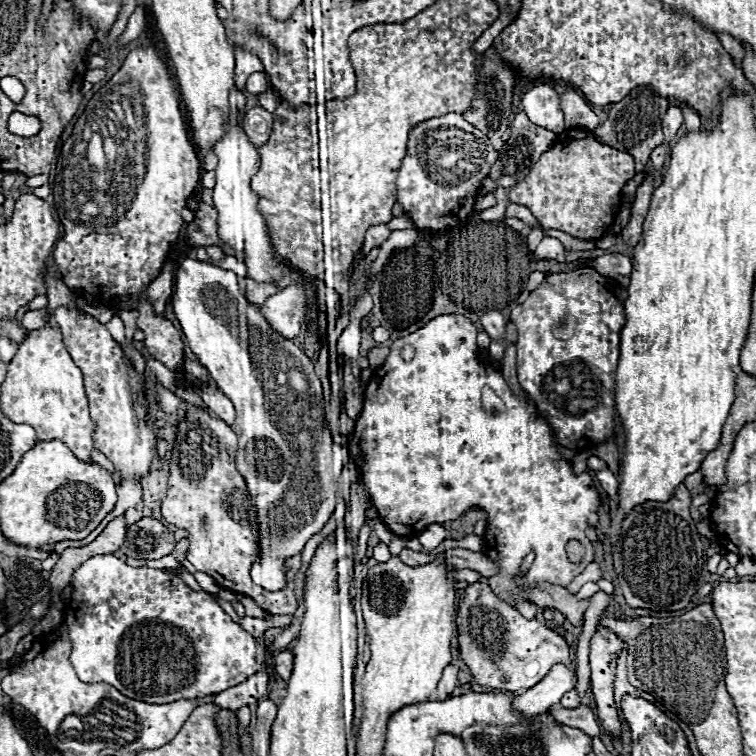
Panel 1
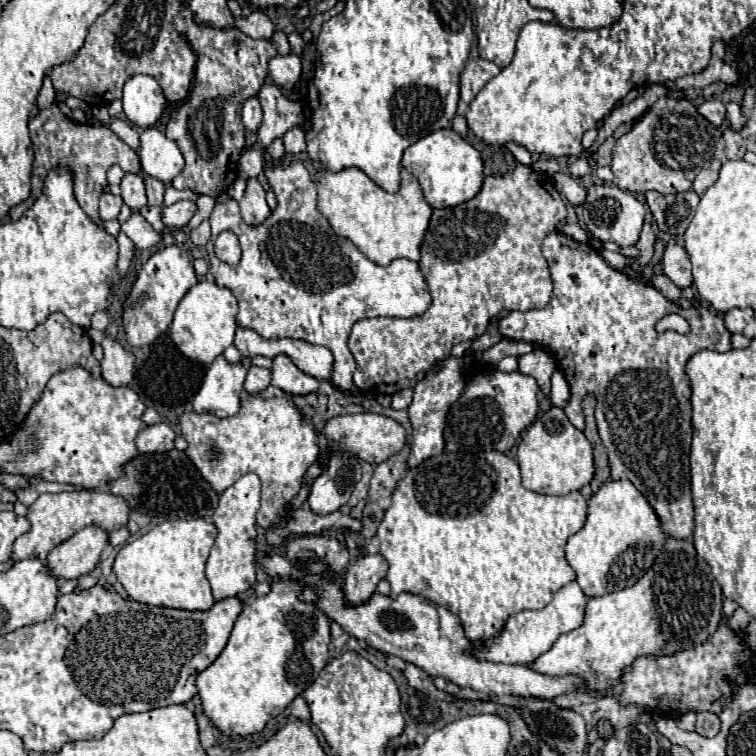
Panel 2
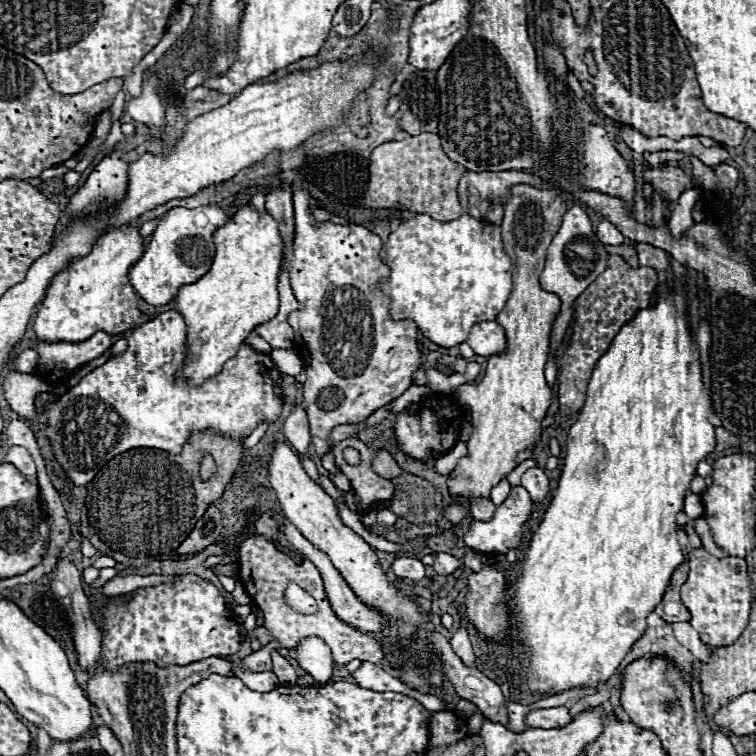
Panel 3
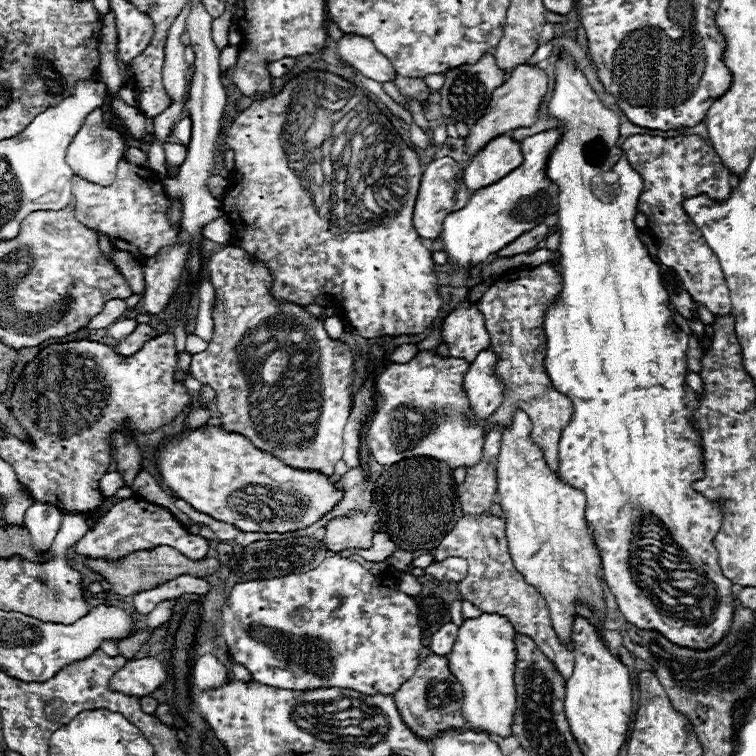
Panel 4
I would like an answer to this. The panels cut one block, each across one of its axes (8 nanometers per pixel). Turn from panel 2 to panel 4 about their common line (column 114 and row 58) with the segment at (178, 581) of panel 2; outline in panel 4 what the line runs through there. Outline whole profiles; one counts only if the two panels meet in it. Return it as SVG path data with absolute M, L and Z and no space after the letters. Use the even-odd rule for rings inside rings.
M562 52L560 60L556 62L554 90L546 104L546 110L552 118L558 120L558 130L560 130L560 140L548 158L546 174L558 186L558 210L556 210L558 232L560 232L560 246L558 246L560 268L558 270L562 276L562 292L560 292L558 300L548 306L544 324L542 324L546 338L548 338L544 366L546 366L546 372L548 372L554 388L572 400L572 418L570 418L568 426L562 430L562 436L558 442L558 474L570 486L580 488L586 494L586 522L592 526L592 536L594 536L594 542L596 542L596 548L600 554L600 562L602 562L600 578L606 582L606 586L614 594L622 616L638 628L662 632L662 636L666 636L674 644L682 644L686 648L710 648L722 636L726 636L726 632L732 624L732 614L734 614L734 600L730 594L732 582L722 574L720 564L718 564L718 550L712 544L714 536L720 530L720 522L722 522L720 510L718 510L718 506L708 502L702 494L698 494L692 488L692 482L702 478L704 474L702 474L700 436L690 426L690 416L692 416L694 408L698 408L698 398L684 380L684 376L688 372L688 366L686 366L688 334L684 334L678 328L678 324L672 320L672 312L668 308L670 298L668 298L666 288L662 286L660 268L650 258L646 246L638 238L638 228L634 224L634 218L638 214L638 198L644 190L644 182L642 182L642 176L636 170L632 170L632 166L626 160L624 150L620 148L620 118L600 102L598 94L590 86L584 72L580 68L576 68L574 58L568 56L566 52Z

